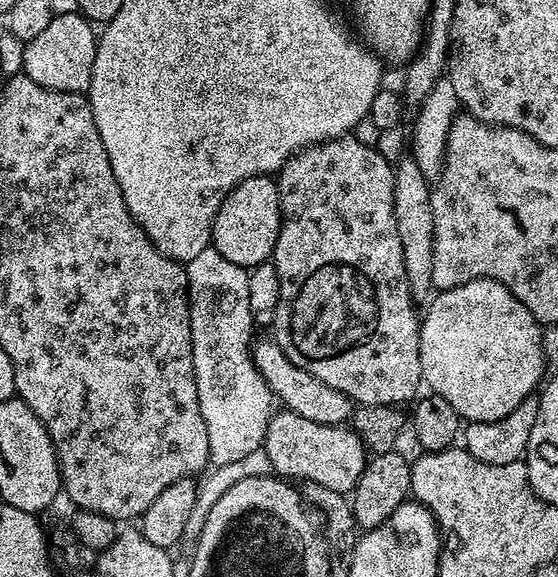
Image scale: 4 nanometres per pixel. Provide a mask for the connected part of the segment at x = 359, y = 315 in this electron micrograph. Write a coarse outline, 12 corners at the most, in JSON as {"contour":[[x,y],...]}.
{"contour":[[291,156],[272,337],[358,406],[423,385],[394,166]]}

